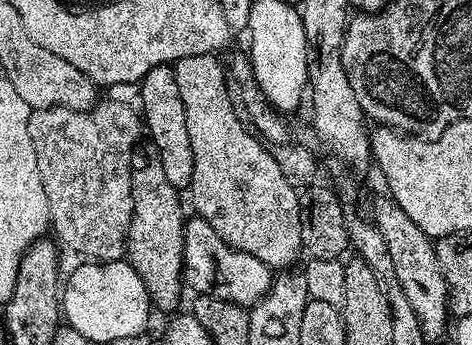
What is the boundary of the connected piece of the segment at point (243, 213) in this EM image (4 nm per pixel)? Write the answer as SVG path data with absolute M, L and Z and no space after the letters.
M215 54L185 56L173 64L177 76L177 89L185 104L185 124L189 127L189 144L193 144L193 180L189 187L194 213L213 227L213 232L233 248L257 256L257 260L283 272L303 254L301 240L300 191L285 180L274 153L248 127L239 116L227 87L227 71Z

